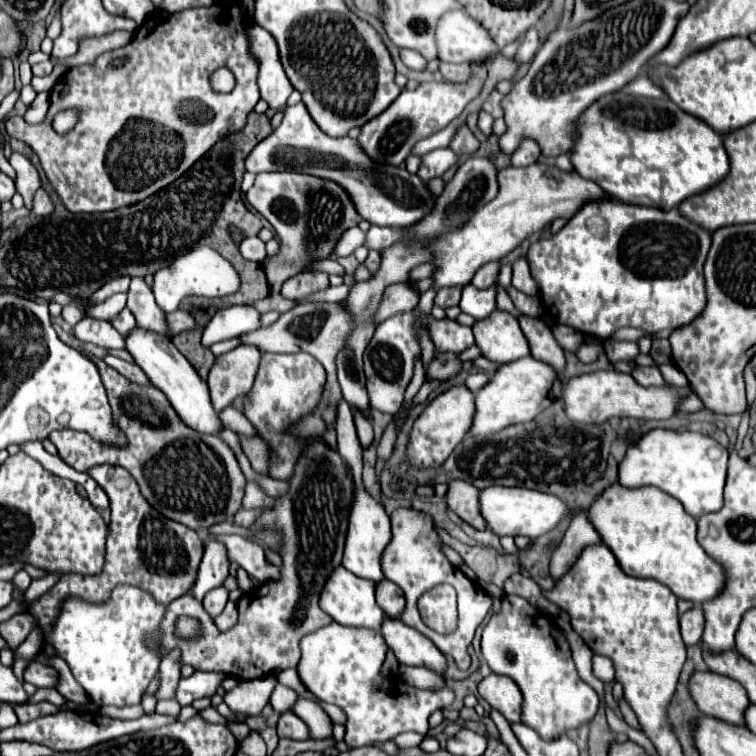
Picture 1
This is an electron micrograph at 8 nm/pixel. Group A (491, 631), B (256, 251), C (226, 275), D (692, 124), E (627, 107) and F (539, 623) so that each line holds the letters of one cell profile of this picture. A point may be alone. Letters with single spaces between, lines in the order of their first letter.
A F
B
C
D E

